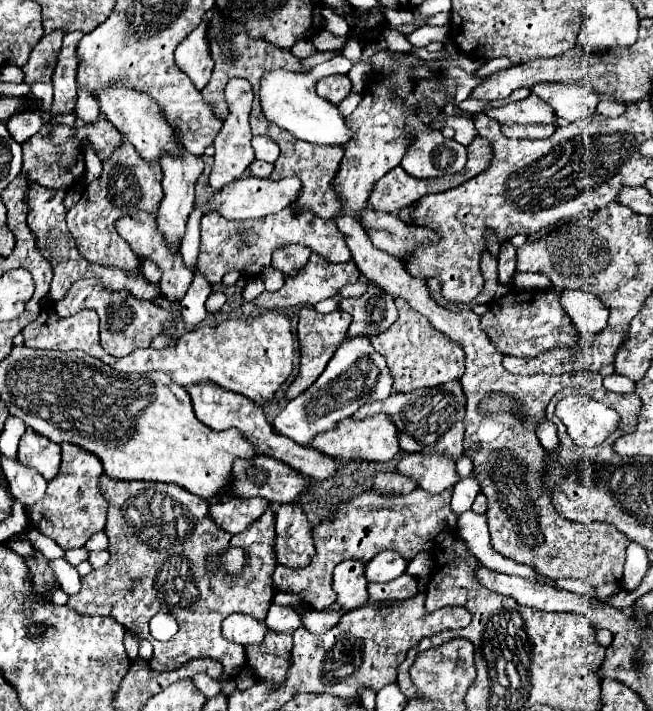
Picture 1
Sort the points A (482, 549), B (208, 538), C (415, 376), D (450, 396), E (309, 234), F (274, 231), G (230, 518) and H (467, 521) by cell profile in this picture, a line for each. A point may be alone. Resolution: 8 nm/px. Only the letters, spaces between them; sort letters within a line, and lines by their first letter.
A H
B
C
D
E F
G

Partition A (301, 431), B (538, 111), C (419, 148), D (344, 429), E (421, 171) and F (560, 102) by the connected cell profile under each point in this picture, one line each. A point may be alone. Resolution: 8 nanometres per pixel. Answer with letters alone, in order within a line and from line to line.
A
B
C E
D
F

